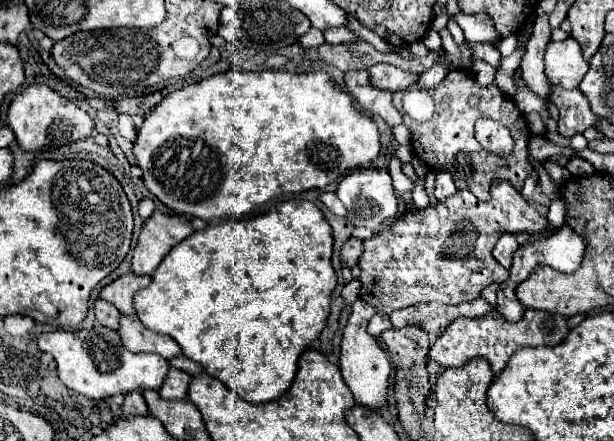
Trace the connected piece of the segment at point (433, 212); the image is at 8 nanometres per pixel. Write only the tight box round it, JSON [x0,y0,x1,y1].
[359,181,559,313]

